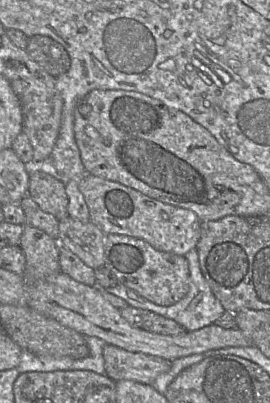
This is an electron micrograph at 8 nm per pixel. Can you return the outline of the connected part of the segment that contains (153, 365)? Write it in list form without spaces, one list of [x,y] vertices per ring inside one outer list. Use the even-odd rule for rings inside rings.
[[[106,344],[103,347],[103,358],[105,374],[115,382],[120,380],[131,380],[148,385],[152,385],[160,374],[168,372],[172,363],[172,361],[157,356],[139,352],[129,352],[111,344]]]

